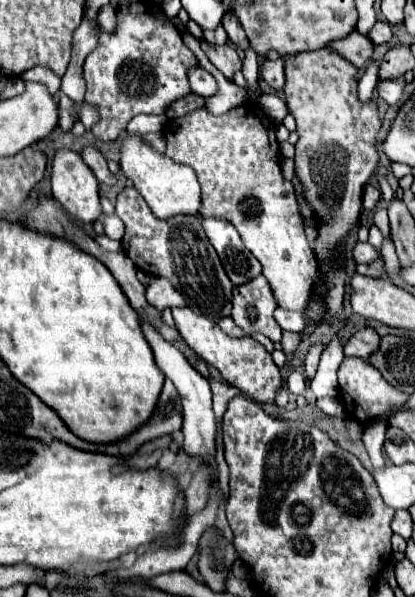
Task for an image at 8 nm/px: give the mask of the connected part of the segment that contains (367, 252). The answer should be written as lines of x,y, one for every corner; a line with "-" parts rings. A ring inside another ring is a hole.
357,242
351,252
353,252
353,258
355,258
357,264
361,264
361,262
373,262
379,256
379,252
371,244
361,244
361,242

